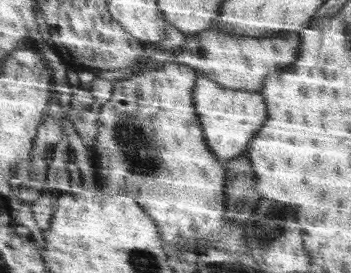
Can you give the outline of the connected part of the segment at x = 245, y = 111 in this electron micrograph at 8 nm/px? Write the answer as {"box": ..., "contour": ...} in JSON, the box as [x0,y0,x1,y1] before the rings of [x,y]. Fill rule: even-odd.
{"box":[195,72,269,162],"contour":[[[199,72],[198,75],[200,78],[195,90],[196,111],[200,113],[200,120],[212,151],[225,162],[244,156],[243,152],[249,148],[249,144],[269,120],[269,106],[263,94],[227,88],[210,79],[209,75]]]}

